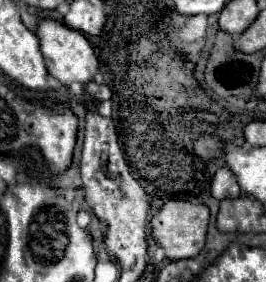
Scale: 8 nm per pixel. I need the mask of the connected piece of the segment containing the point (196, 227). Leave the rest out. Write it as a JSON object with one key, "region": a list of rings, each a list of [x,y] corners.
{"region":[[[165,201],[165,205],[151,219],[151,235],[165,249],[167,259],[187,259],[195,257],[203,245],[207,235],[209,209],[207,205],[193,205],[189,201]]]}

